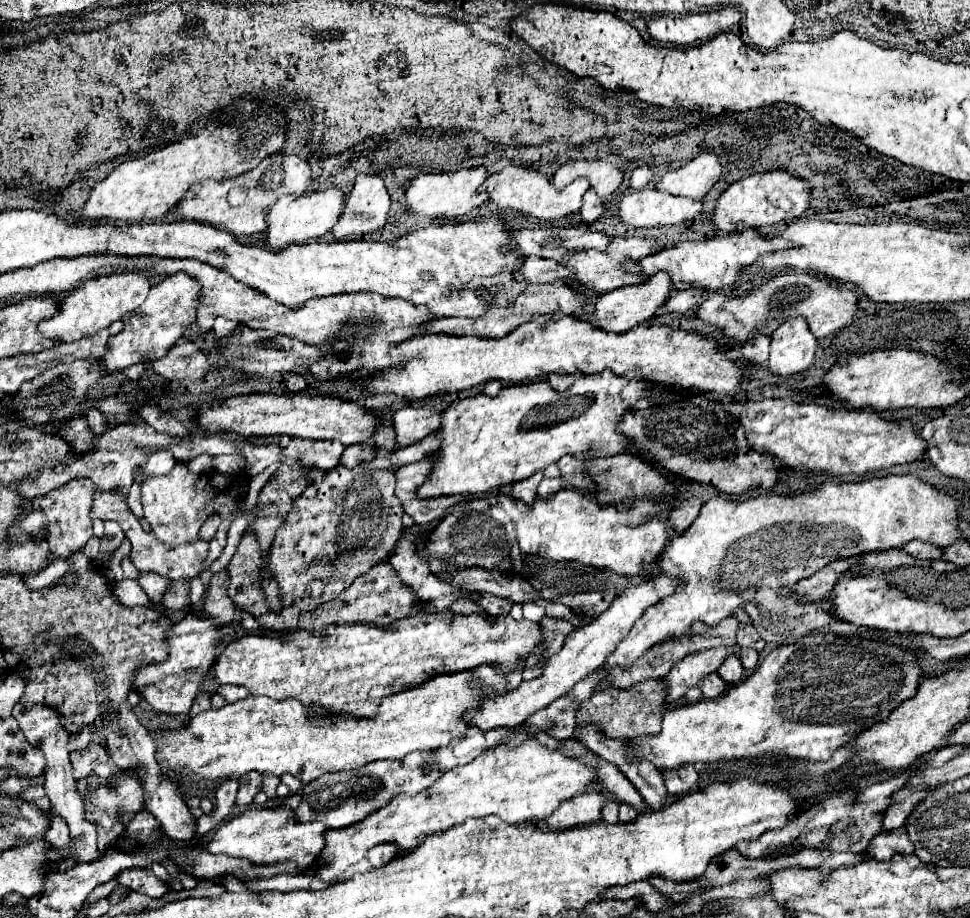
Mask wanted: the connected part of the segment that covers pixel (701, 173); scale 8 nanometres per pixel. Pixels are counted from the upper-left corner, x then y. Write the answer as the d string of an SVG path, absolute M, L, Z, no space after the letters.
M699 154L679 170L667 172L655 188L671 192L675 196L687 196L693 200L701 200L711 186L715 186L721 178L721 160L715 154Z

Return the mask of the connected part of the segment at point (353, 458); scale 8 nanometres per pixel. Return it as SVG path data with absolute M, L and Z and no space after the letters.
M373 438L367 440L365 444L349 446L347 452L343 452L343 464L341 464L341 466L347 466L347 468L359 466L359 464L365 462L365 460L373 460L373 458L375 458L375 452L377 452L377 446L375 446Z

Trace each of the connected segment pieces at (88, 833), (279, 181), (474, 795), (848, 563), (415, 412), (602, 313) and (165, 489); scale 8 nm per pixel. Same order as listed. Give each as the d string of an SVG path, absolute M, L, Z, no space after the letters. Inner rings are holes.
M15 704L13 706L13 712L15 720L19 722L19 728L23 730L25 738L43 752L47 764L45 764L45 770L43 770L43 776L45 776L45 782L43 782L43 788L45 788L45 794L51 802L51 810L59 816L65 818L67 826L69 826L69 832L71 832L71 840L75 842L75 860L77 862L93 862L93 860L99 860L103 854L99 852L97 848L97 832L95 832L95 824L87 820L85 816L85 810L83 810L83 798L81 794L77 792L77 780L73 778L73 772L71 772L71 762L69 762L69 750L67 750L67 744L71 740L71 734L67 730L61 728L59 724L59 714L53 710L53 708L39 708L37 704L33 706L27 706L27 704Z
M273 154L265 160L261 160L261 164L237 178L223 178L221 182L217 180L203 180L199 184L195 184L187 196L177 204L177 212L181 212L181 216L185 220L195 220L195 222L207 222L215 228L223 228L235 236L241 234L255 234L255 232L265 232L267 230L267 214L271 210L271 206L285 194L285 196L299 196L303 192L307 192L307 188L311 186L313 180L313 172L311 166L305 158L301 156L287 156L287 154Z
M533 738L523 742L519 748L495 746L477 756L471 764L445 772L423 794L395 796L387 808L373 812L365 820L343 830L329 830L325 834L327 846L319 854L321 862L315 864L309 876L325 882L335 880L377 844L395 842L411 852L425 840L425 836L463 824L467 818L493 814L507 824L529 824L531 820L547 816L553 808L559 806L559 802L585 794L593 784L599 784L595 768L565 756L559 750L551 750Z
M839 558L839 560L833 560L831 564L827 564L825 568L821 568L817 574L797 582L793 588L795 588L795 596L803 596L805 600L827 600L831 596L831 590L835 588L837 580L847 572L851 570L855 564L859 564L861 560L859 558Z
M407 406L403 410L397 410L393 416L393 428L401 448L423 440L431 432L437 432L441 428L439 424L441 424L441 412L433 408Z
M659 272L649 282L639 284L639 286L627 286L627 288L617 288L617 290L605 292L597 300L597 308L593 314L595 326L599 326L607 332L627 332L635 326L641 326L657 314L657 310L667 302L671 292L673 292L673 282L667 272Z
M185 464L175 466L169 474L163 476L145 476L143 468L137 468L133 478L141 484L141 494L145 494L143 498L145 520L151 524L153 534L157 534L157 538L171 548L179 544L187 544L193 538L197 538L199 528L211 514L219 514L221 518L225 518L237 508L241 510L251 480L251 476L245 472L193 474L187 470ZM237 478L239 478L239 486L237 486Z

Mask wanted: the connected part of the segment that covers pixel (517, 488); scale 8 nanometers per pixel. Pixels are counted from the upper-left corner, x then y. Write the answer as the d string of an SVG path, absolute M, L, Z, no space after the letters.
M537 472L535 476L531 476L531 478L527 478L527 480L523 480L523 482L517 482L517 484L513 484L513 490L511 490L511 496L515 496L517 500L525 500L529 506L531 506L531 502L535 500L535 496L537 496L537 492L533 492L533 486L537 486L539 482L541 482L541 472Z

